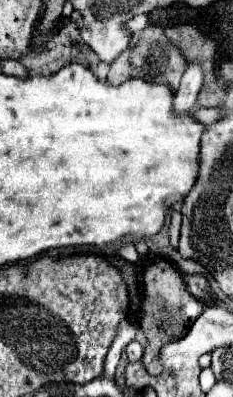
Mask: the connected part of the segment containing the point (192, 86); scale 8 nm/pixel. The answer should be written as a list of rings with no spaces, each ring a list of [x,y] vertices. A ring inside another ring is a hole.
[[[190,63],[182,81],[180,81],[180,87],[178,91],[174,93],[174,113],[182,115],[182,113],[188,113],[196,107],[196,97],[198,97],[198,91],[202,87],[202,67],[200,63]]]

